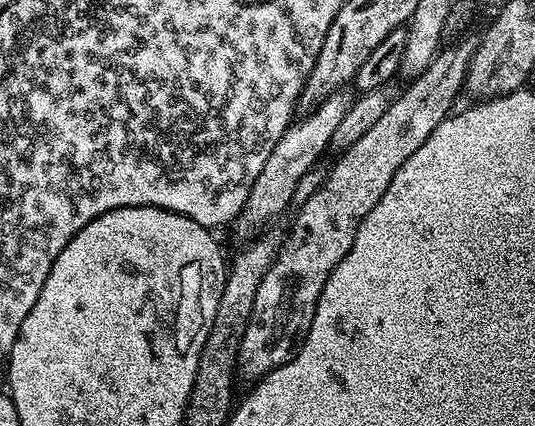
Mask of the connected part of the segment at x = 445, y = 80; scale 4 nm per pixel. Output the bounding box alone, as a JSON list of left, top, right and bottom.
[237,39,478,383]

